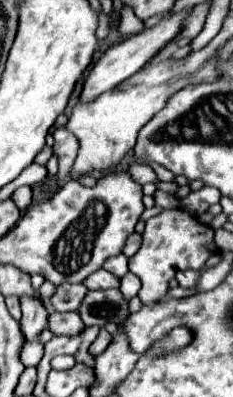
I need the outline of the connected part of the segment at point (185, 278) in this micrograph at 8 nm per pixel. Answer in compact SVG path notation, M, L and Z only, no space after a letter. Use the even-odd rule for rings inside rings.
M180 271L176 275L176 281L180 283L180 287L194 287L194 283L196 283L198 277L200 277L198 271Z

